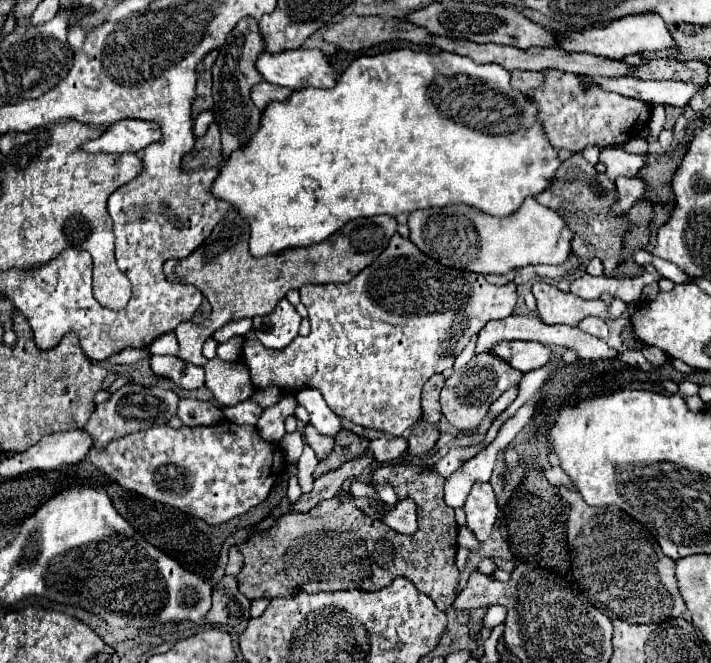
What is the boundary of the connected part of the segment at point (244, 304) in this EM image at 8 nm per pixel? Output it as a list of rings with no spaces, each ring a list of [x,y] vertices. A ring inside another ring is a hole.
[[[230,209],[222,217],[218,227],[214,227],[214,233],[190,257],[180,261],[170,259],[164,263],[164,275],[168,281],[176,281],[178,277],[178,281],[198,287],[212,305],[212,313],[204,323],[180,323],[176,327],[176,335],[180,341],[178,359],[206,369],[206,385],[218,397],[220,405],[230,407],[248,399],[254,389],[246,365],[240,360],[237,364],[224,363],[221,359],[206,361],[206,357],[202,355],[204,341],[216,329],[230,321],[268,315],[290,289],[300,289],[304,283],[348,283],[386,249],[386,239],[392,239],[396,227],[398,223],[390,215],[364,217],[346,223],[342,229],[338,229],[338,233],[330,235],[318,245],[308,245],[304,249],[286,249],[282,253],[266,257],[252,257],[248,251],[250,227],[236,209]]]

